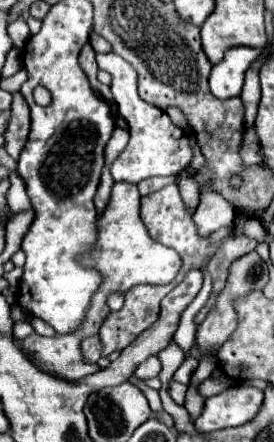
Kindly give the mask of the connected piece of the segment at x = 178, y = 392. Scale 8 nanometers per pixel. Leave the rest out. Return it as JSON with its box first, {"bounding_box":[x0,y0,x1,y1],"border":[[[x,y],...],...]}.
{"bounding_box":[168,380,186,404],"border":[[[170,380],[170,384],[168,384],[168,394],[172,396],[172,400],[176,402],[176,404],[184,404],[184,394],[186,394],[186,386],[182,386],[182,384],[178,384],[176,380]]]}

